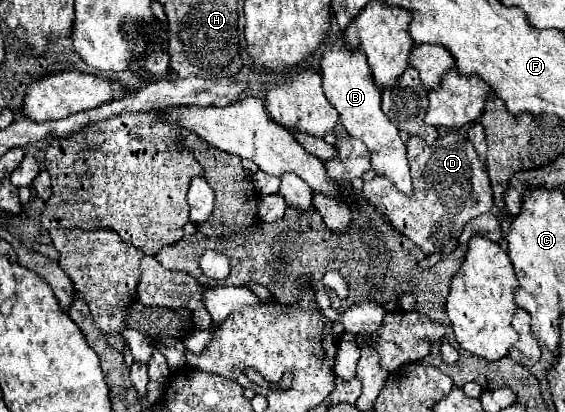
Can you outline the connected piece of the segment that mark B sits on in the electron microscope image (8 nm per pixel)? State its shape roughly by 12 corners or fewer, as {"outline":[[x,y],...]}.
{"outline":[[322,49],[324,95],[374,171],[412,191],[406,145],[380,109],[364,53]]}

